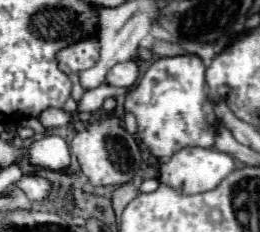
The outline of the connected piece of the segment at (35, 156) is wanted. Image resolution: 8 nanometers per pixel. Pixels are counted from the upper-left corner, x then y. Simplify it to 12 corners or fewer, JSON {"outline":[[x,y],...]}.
{"outline":[[59,136],[33,140],[29,162],[41,170],[69,166],[67,142]]}

